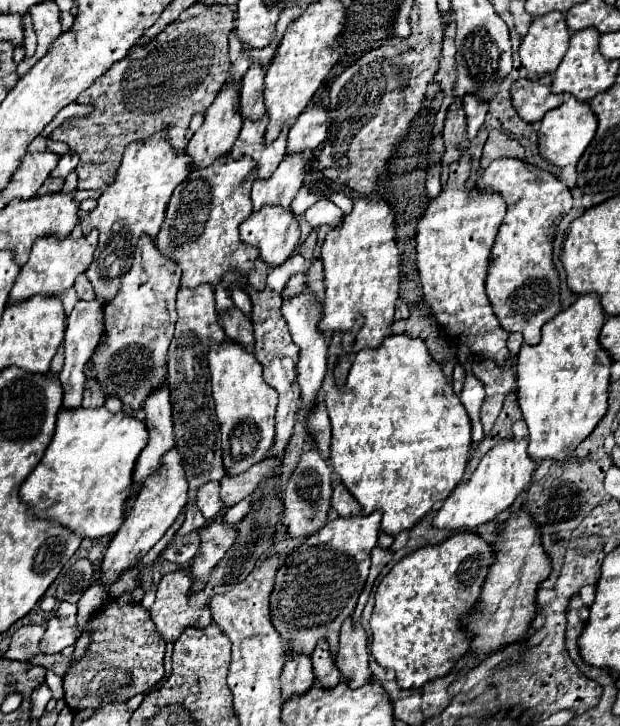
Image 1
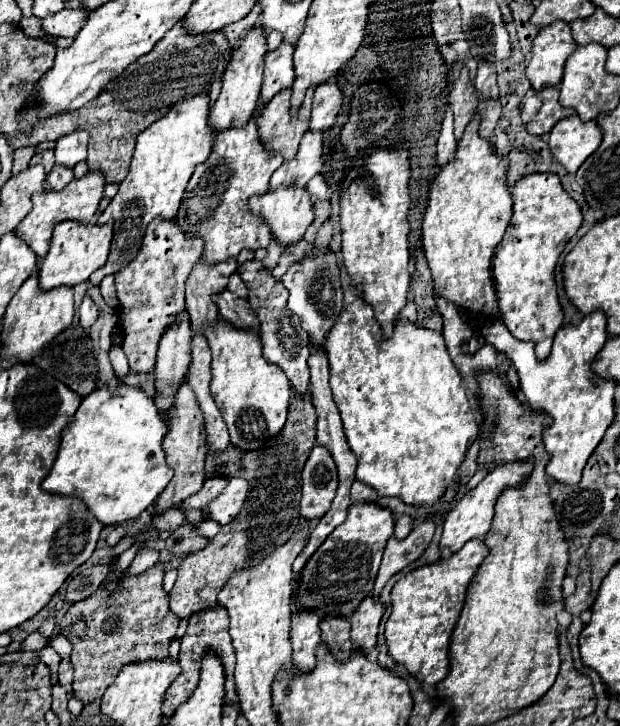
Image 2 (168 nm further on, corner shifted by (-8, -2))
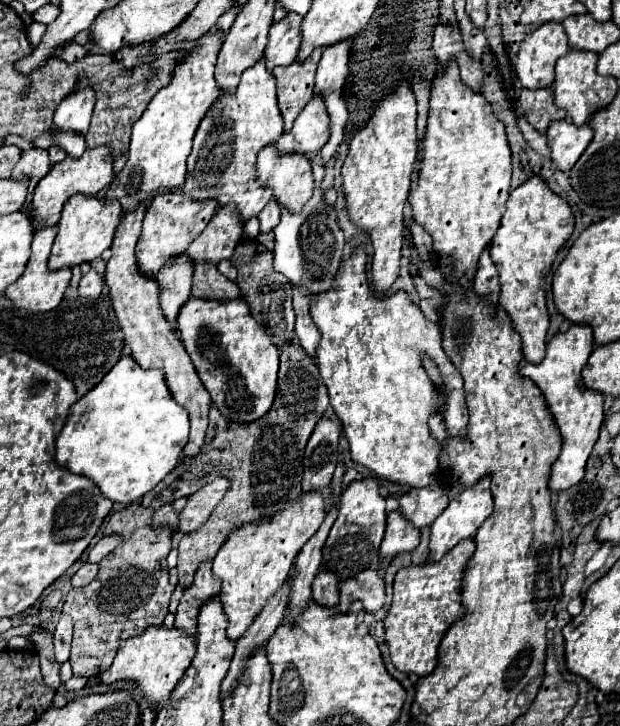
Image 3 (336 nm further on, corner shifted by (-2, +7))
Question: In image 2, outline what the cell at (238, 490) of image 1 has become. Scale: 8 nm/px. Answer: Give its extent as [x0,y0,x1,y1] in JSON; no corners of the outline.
[203,478,249,524]

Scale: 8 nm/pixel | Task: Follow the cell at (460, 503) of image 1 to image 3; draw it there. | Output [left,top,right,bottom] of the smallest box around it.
[429,477,493,561]

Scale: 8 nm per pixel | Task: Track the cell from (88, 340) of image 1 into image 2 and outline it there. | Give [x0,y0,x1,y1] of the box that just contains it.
[79,296,97,330]

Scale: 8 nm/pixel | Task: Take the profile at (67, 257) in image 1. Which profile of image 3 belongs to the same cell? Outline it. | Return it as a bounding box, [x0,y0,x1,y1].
[49,195,121,269]

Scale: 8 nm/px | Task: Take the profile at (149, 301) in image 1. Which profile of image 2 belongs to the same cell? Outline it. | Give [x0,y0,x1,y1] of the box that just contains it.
[115,220,203,374]

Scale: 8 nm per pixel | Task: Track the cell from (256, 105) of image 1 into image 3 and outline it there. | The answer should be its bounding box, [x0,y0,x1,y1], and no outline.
[265,15,301,71]

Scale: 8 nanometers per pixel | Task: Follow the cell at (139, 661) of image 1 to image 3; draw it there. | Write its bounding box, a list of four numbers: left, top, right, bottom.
[63,503,173,677]

